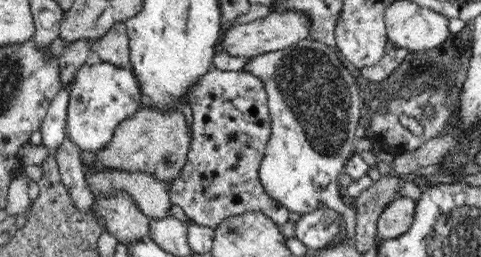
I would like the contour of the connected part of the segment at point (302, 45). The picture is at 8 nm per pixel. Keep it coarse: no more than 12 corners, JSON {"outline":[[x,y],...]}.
{"outline":[[310,37],[248,58],[272,133],[258,171],[281,207],[356,213],[338,192],[360,83]]}

